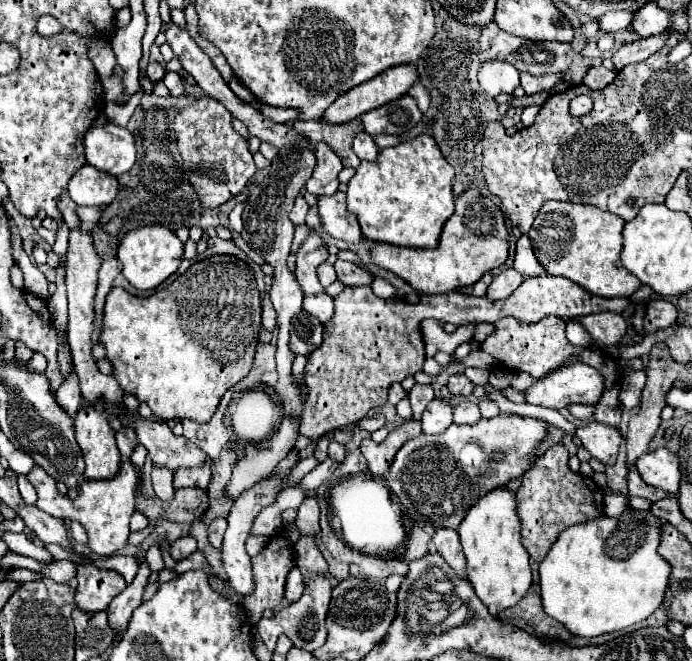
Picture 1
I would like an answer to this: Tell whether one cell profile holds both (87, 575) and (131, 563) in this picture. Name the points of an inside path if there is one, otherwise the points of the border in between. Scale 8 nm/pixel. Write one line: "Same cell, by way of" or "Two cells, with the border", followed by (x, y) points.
Two cells, with the border (89, 561), (90, 565), (96, 566), (97, 568), (109, 569), (118, 572), (125, 579), (126, 585)

